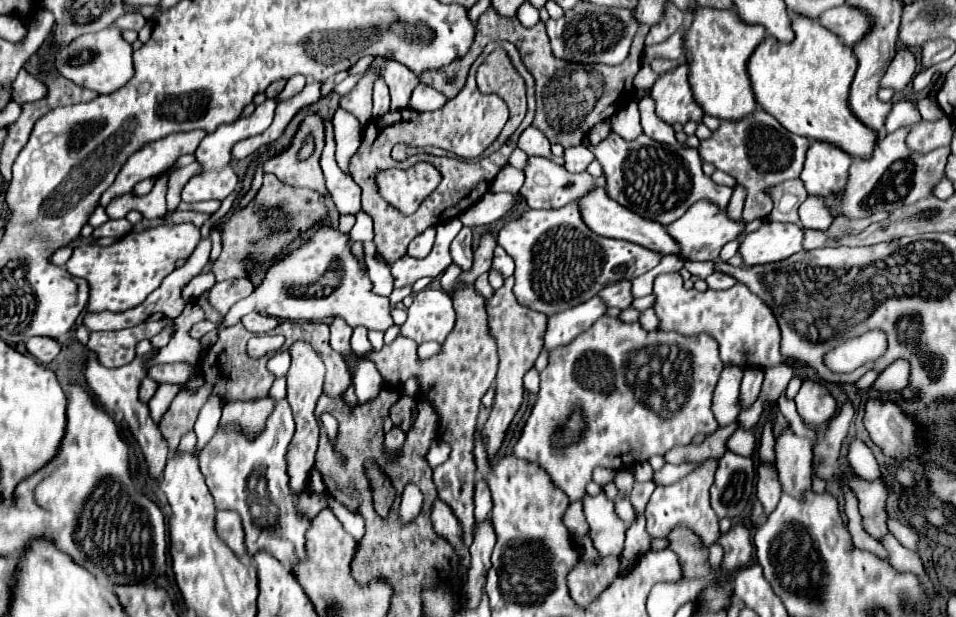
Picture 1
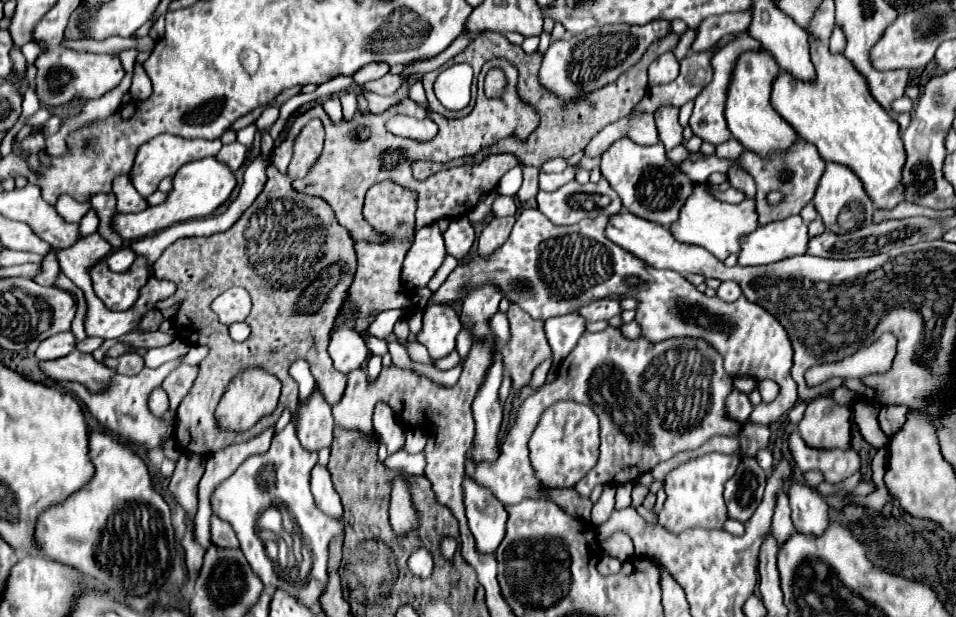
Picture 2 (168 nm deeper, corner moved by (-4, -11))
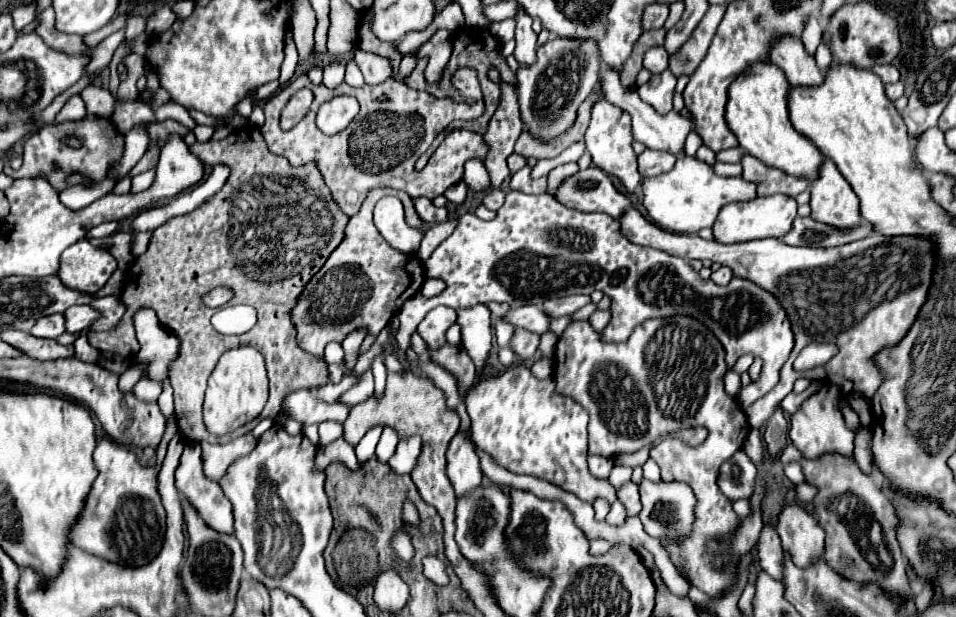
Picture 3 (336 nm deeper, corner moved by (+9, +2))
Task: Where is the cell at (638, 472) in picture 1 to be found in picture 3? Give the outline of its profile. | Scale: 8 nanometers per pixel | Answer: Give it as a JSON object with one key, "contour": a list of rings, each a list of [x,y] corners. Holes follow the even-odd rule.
{"contour":[[[633,482],[625,484],[625,486],[617,492],[617,498],[625,504],[629,516],[637,516],[637,514],[639,514],[639,510],[641,510],[641,500],[639,500],[639,486],[637,486],[637,484],[633,484]]]}

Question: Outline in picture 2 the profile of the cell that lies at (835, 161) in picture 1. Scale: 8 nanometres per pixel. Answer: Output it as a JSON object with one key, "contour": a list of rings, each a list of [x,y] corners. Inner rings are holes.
{"contour":[[[826,163],[824,175],[820,177],[812,203],[814,203],[816,211],[820,213],[828,231],[848,233],[848,231],[854,231],[854,229],[860,229],[860,227],[872,223],[872,211],[874,211],[872,199],[868,199],[868,193],[862,187],[864,185],[858,181],[858,177],[852,169],[838,165],[838,163]]]}

